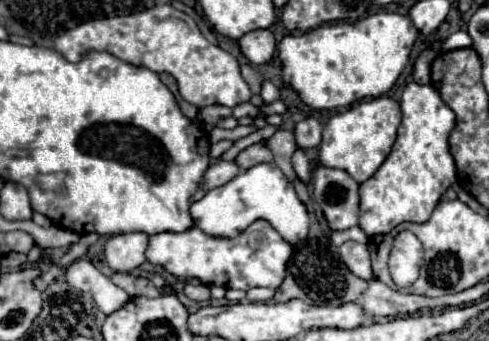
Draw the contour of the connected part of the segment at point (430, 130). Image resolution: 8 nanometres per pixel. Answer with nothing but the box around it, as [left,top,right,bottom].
[360,84,456,236]

